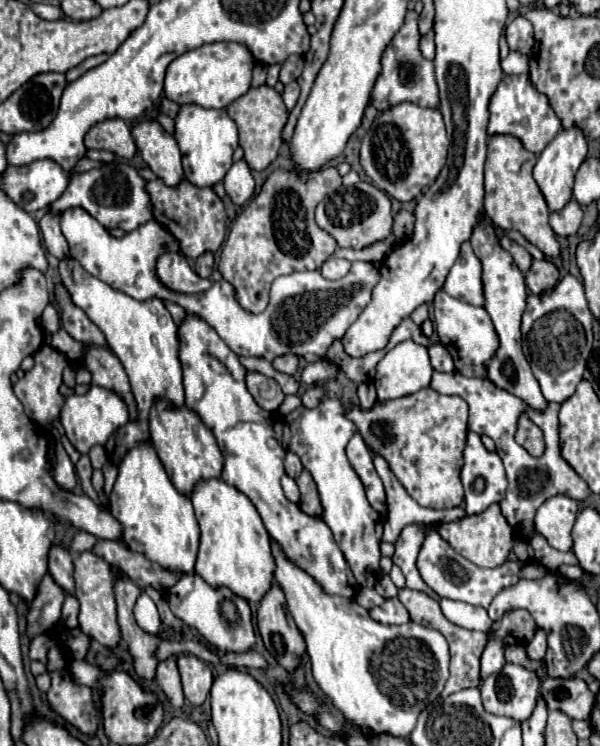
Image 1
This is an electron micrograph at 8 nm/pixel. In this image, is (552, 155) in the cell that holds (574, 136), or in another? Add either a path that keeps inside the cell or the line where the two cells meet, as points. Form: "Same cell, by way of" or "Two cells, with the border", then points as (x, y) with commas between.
Same cell, by way of (551, 154)

